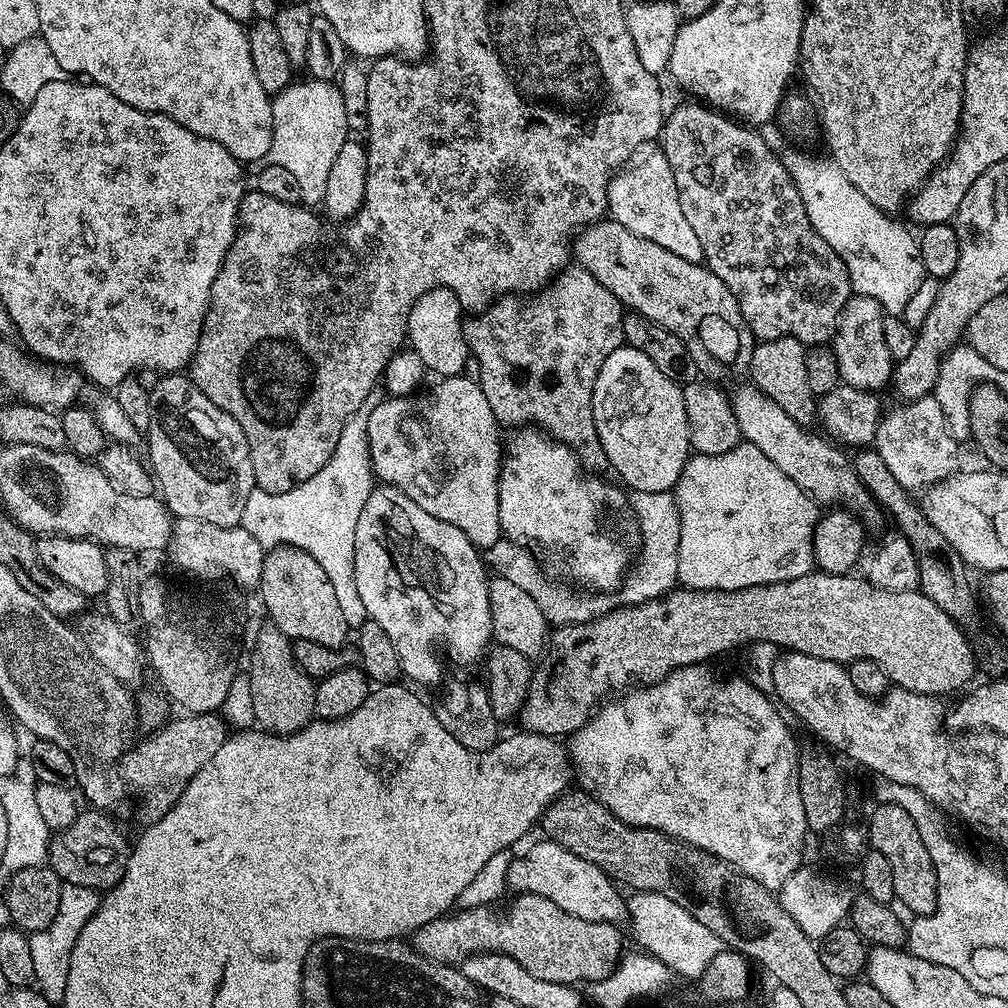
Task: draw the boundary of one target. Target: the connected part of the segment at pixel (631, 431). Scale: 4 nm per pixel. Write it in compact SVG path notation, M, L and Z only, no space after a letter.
M621 346L598 370L592 405L608 468L616 471L632 492L672 492L692 446L683 387L666 378L642 350Z

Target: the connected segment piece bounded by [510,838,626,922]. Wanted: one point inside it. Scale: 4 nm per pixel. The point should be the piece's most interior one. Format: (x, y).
(578, 886)

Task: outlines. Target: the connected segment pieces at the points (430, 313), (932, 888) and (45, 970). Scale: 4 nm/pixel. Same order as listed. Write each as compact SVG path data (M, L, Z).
M431 288L422 298L414 302L414 310L408 315L407 343L411 351L422 358L425 369L433 372L433 377L458 376L469 367L470 353L464 337L462 309L454 290L449 288Z
M877 803L875 807L872 817L866 823L871 851L884 855L886 862L890 862L890 871L894 873L896 900L904 903L912 911L913 917L929 916L936 909L938 898L938 878L934 874L930 850L926 850L926 842L922 842L922 834L918 834L914 818L910 818L902 806Z
M64 884L58 894L58 914L54 914L54 922L50 922L46 930L38 930L28 936L36 975L35 987L53 1006L63 1005L66 974L70 974L70 950L74 950L74 942L78 942L78 934L82 934L82 926L86 926L86 922L94 918L101 903L102 896L97 889Z

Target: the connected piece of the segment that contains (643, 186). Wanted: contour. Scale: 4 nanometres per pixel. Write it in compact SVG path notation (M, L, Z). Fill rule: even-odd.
M663 151L647 152L631 166L615 173L609 182L608 212L611 219L626 226L626 230L634 230L638 238L650 238L650 242L658 242L658 246L670 250L670 254L678 254L678 258L686 258L686 262L699 264L704 259L704 251L698 242L698 234L694 234L686 214L682 214L678 186L674 186L674 170L670 170L670 162Z

